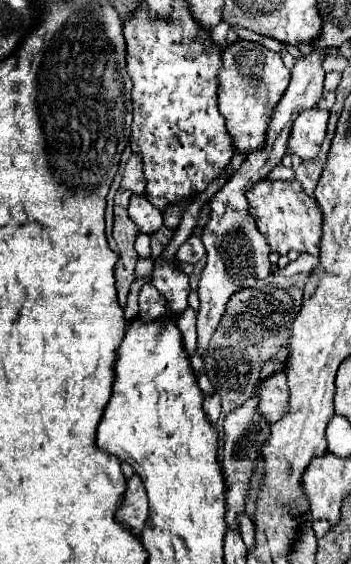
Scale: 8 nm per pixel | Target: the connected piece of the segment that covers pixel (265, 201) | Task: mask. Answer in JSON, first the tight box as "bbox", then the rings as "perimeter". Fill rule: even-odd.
{"bbox":[248,181,322,257],"perimeter":[[[260,181],[248,193],[250,213],[256,217],[258,229],[270,245],[270,251],[286,255],[288,251],[308,253],[318,257],[318,245],[322,239],[322,213],[314,197],[308,197],[298,181]]]}

